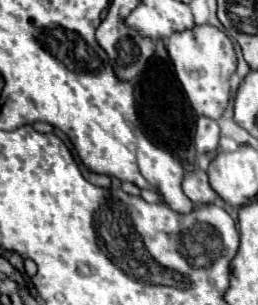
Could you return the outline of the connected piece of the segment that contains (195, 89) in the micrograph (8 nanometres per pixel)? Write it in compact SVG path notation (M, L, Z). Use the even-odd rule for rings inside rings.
M200 24L190 30L182 30L182 32L172 34L166 40L166 50L168 50L168 56L174 64L176 76L180 80L192 108L196 110L196 114L210 116L210 118L218 120L228 106L230 76L236 72L236 62L238 62L232 40L216 26Z

